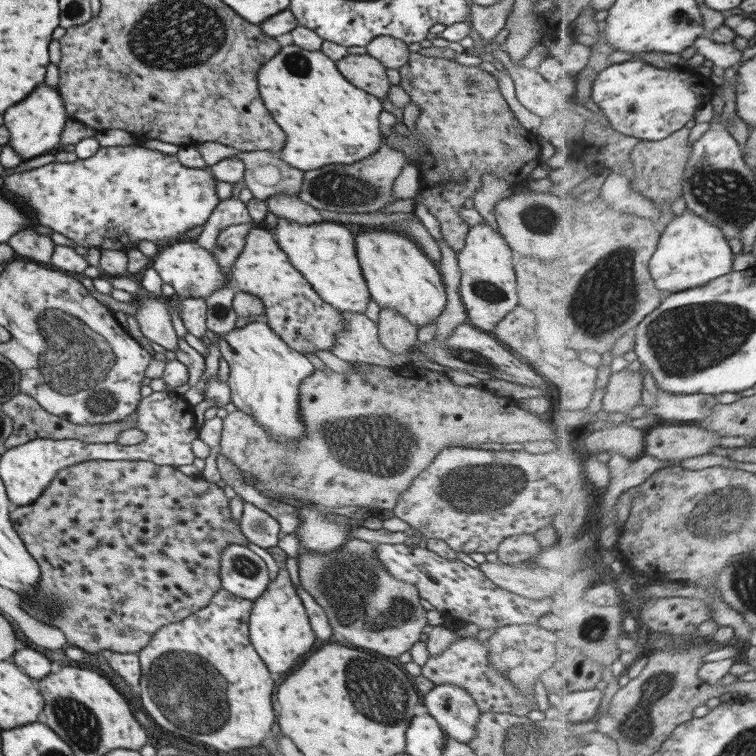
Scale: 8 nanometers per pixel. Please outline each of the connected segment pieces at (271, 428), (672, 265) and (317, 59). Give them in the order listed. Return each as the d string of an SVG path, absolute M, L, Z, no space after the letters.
M254 321L241 328L234 327L221 336L221 356L229 368L226 384L230 390L230 402L237 410L251 415L277 442L294 441L304 433L304 426L298 413L298 386L313 371L305 357L294 351L267 323Z
M685 210L675 215L662 232L658 248L650 262L652 278L663 291L683 292L707 285L733 272L736 254L720 226Z
M293 43L283 46L257 70L256 83L265 108L279 129L285 133L285 146L276 153L283 162L297 170L315 170L333 162L355 162L375 152L383 142L384 130L377 119L382 110L381 100L347 82L336 70L335 61L320 51L307 52Z

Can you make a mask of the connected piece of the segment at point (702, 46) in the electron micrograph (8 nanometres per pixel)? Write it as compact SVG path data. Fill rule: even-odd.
M707 35L697 38L693 46L699 55L714 63L713 80L719 86L722 84L720 79L724 70L741 62L743 58L743 50L737 50L732 42L718 43Z

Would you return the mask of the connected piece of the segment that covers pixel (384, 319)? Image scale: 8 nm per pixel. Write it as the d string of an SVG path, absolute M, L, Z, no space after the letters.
M380 308L376 325L379 340L390 353L401 354L416 342L416 326L395 309Z

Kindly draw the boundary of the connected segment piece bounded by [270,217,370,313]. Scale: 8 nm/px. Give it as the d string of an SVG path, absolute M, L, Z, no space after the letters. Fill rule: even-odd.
M279 217L272 228L275 242L287 255L291 267L303 275L323 302L339 312L363 313L370 299L354 249L354 238L347 228L333 221L297 224Z

